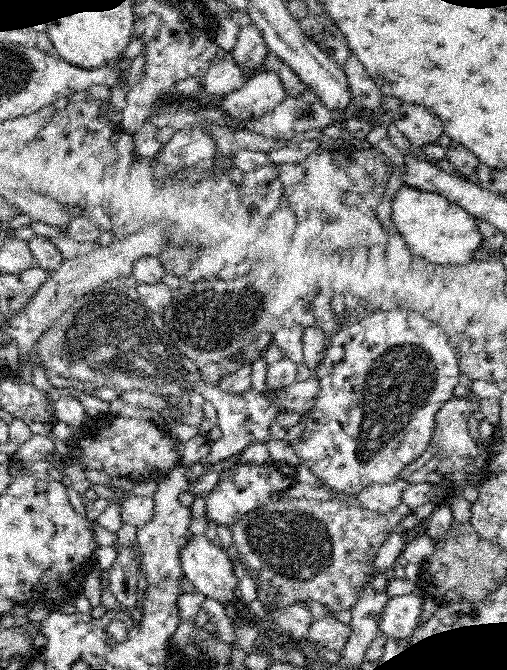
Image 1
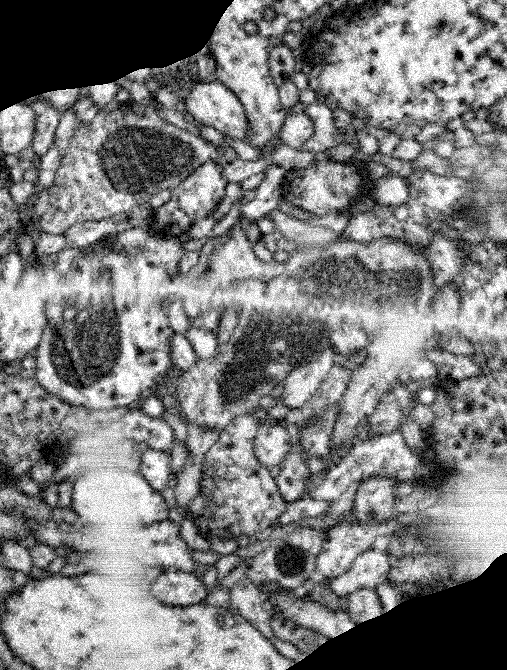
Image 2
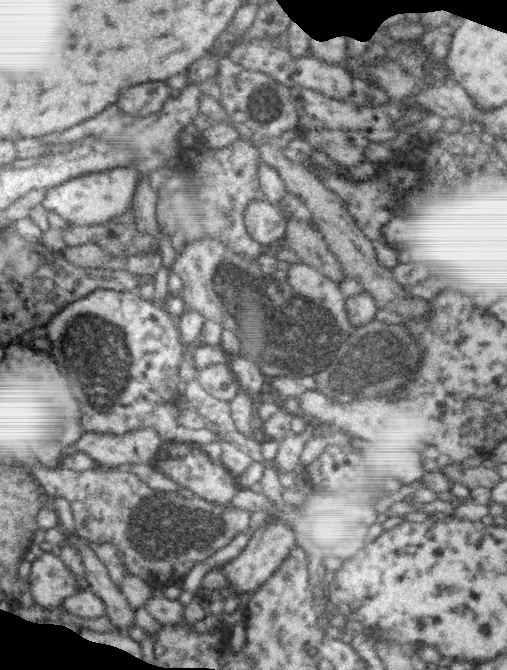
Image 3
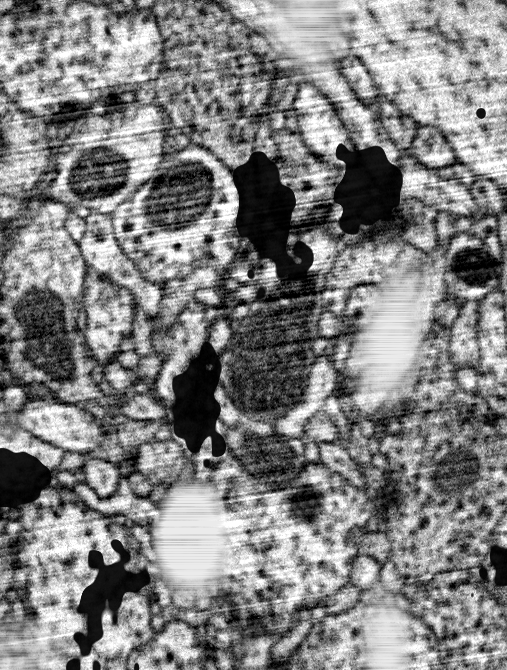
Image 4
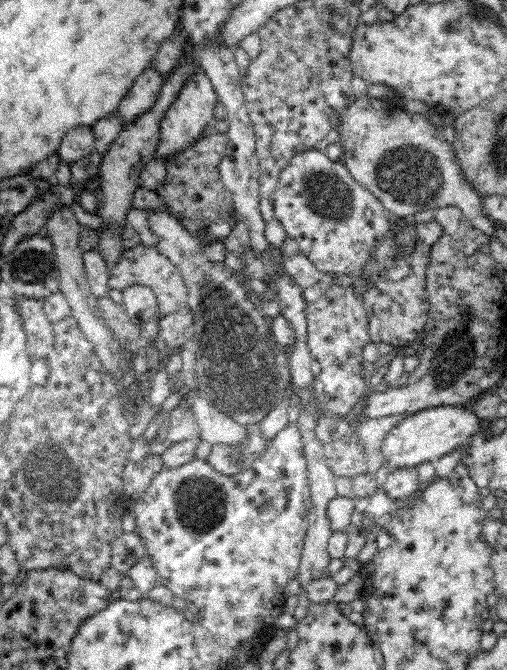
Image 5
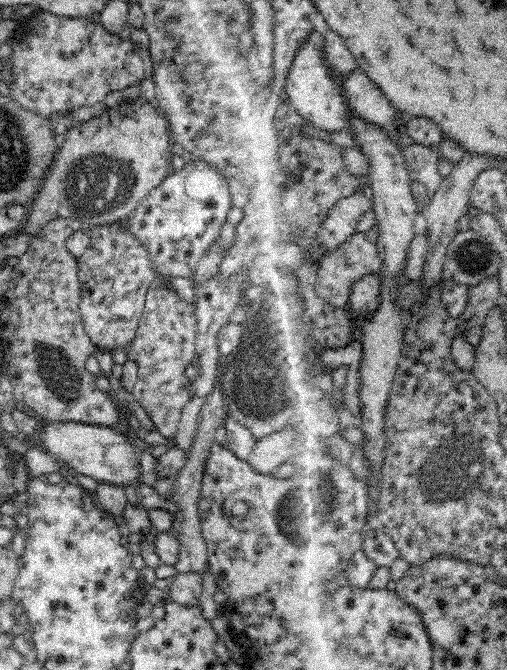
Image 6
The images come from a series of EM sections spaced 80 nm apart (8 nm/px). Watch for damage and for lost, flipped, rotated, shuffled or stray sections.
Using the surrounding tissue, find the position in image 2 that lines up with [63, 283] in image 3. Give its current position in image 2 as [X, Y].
[65, 416]

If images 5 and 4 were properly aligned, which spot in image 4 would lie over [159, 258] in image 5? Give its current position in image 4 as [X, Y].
[347, 258]

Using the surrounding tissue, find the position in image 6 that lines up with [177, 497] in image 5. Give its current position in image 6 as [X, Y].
[324, 489]

